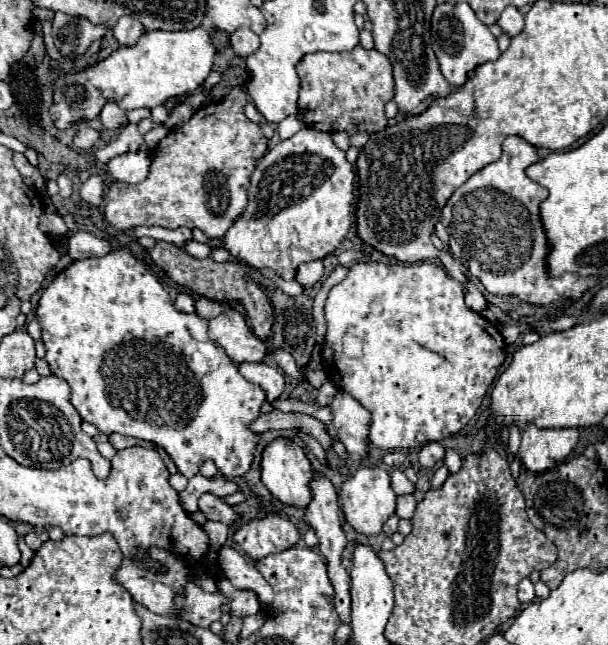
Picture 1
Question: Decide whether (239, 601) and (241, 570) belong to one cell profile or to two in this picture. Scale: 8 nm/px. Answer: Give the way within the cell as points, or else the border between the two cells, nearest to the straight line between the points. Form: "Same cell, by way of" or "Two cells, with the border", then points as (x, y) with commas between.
Two cells, with the border (223, 577), (230, 580), (232, 586), (240, 590), (251, 590), (254, 592), (260, 601), (261, 612)

